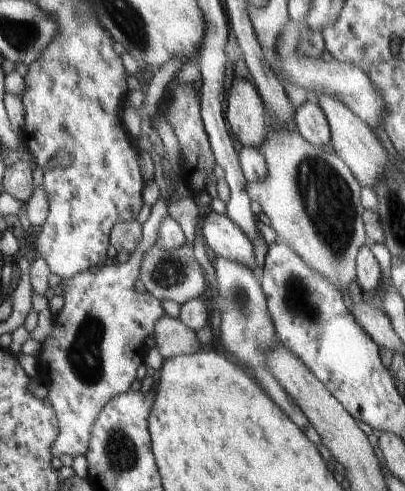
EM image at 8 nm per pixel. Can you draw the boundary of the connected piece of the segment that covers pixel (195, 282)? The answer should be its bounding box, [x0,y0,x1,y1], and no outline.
[138,243,207,305]

